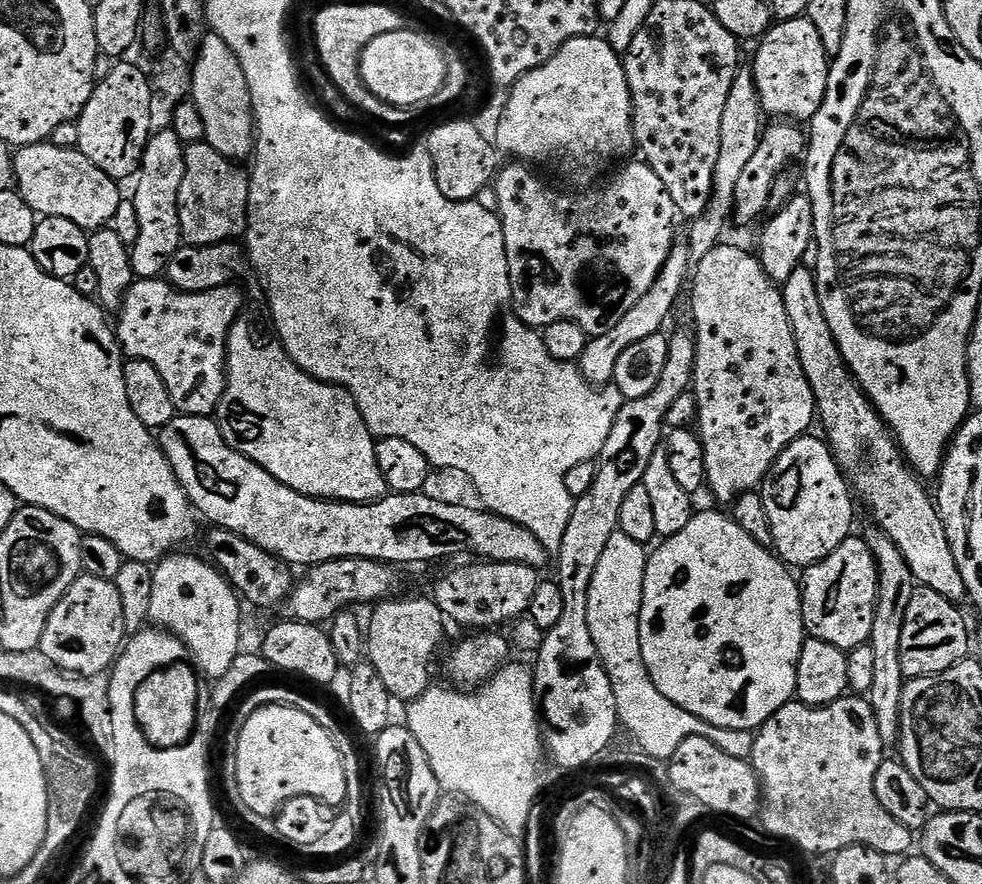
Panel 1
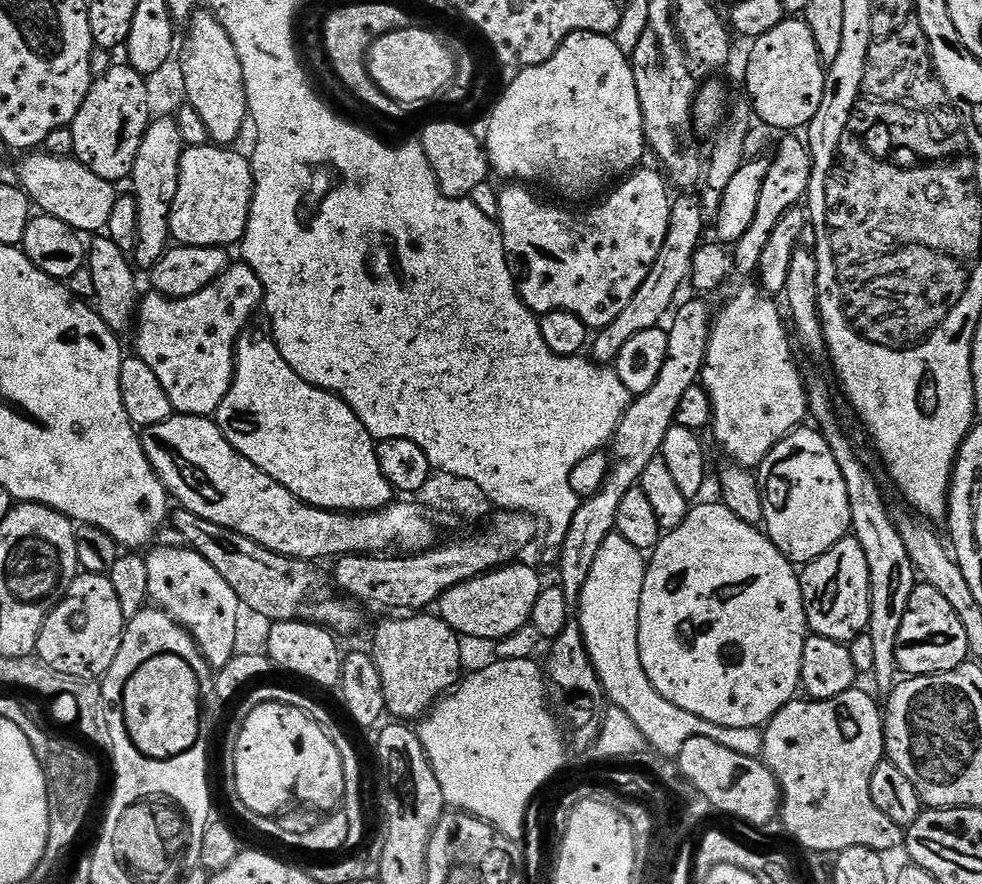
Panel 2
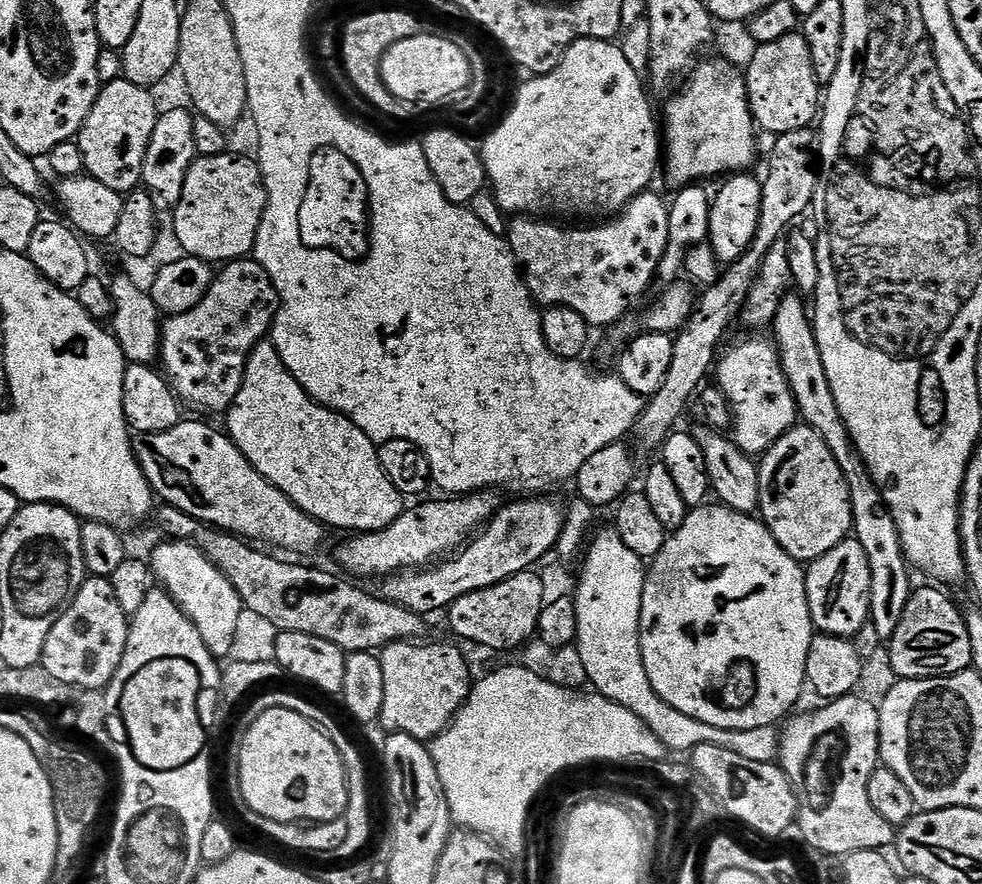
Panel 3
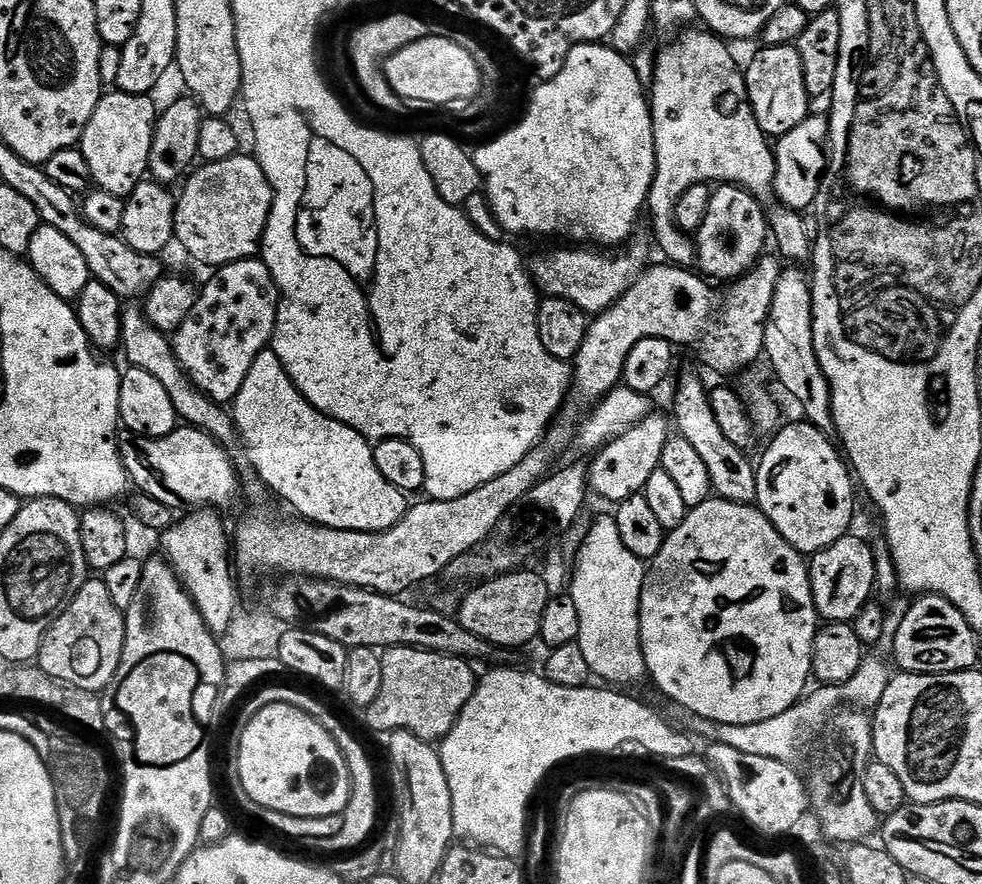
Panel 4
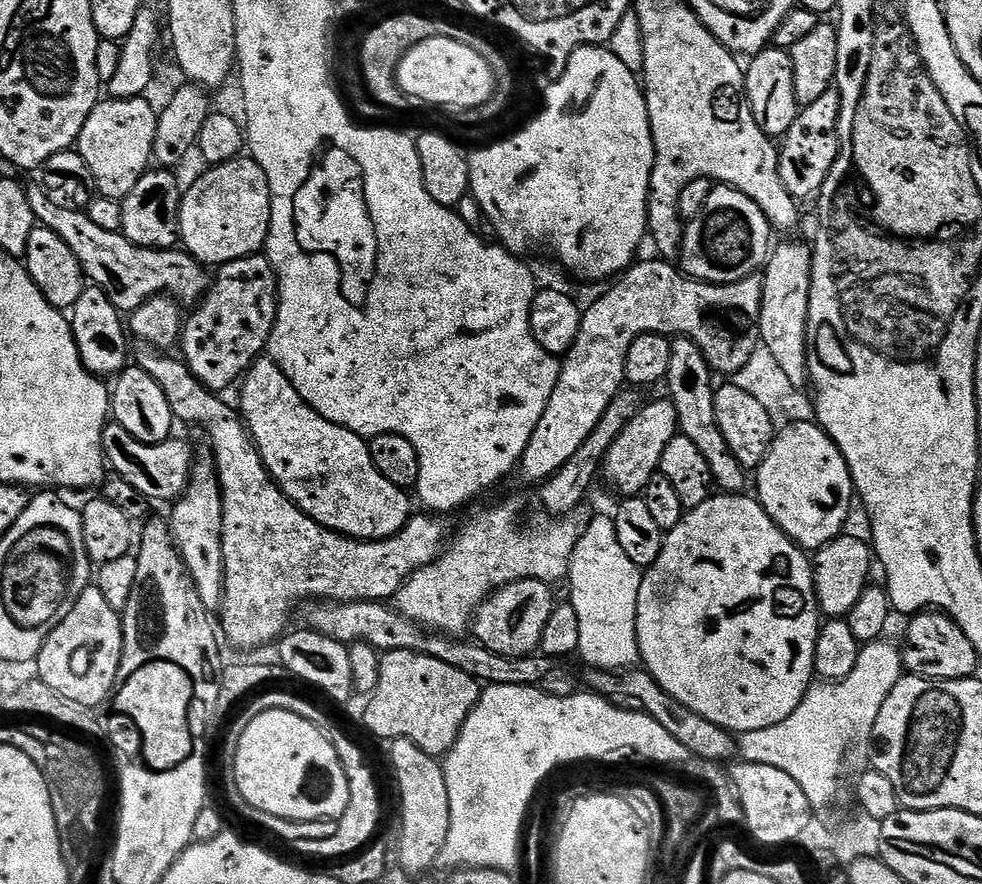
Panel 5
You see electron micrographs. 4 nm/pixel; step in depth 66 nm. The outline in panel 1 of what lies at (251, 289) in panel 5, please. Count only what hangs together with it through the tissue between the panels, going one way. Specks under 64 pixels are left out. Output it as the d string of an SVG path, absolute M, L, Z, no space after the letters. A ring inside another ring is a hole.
M133 279L124 295L114 331L127 359L145 360L162 374L182 416L211 417L228 383L228 335L241 319L244 296L235 283L205 292L180 292L167 279Z

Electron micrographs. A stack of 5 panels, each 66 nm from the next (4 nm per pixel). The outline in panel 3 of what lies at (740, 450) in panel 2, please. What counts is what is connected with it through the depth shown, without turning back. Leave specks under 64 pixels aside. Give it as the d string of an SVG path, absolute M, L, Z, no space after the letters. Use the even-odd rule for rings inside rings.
M771 339L744 340L719 357L714 380L732 411L730 439L756 458L773 448L797 423L794 394L780 365L780 353Z

